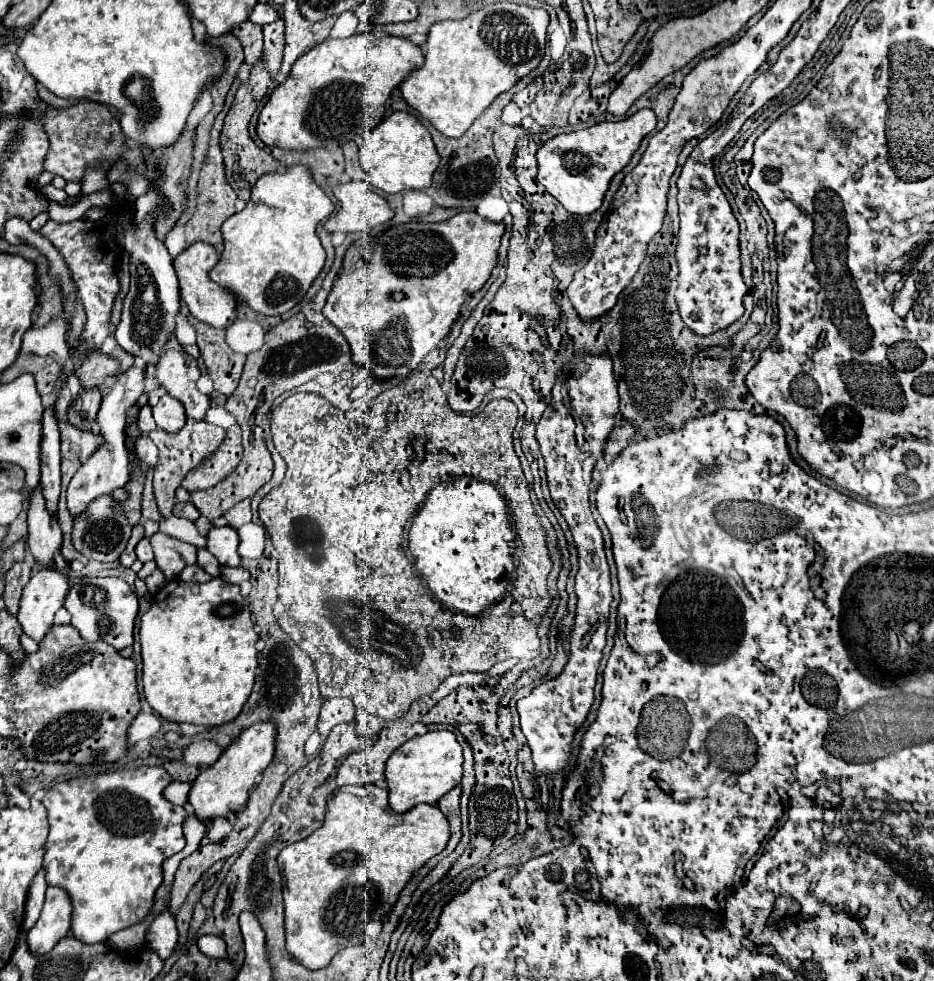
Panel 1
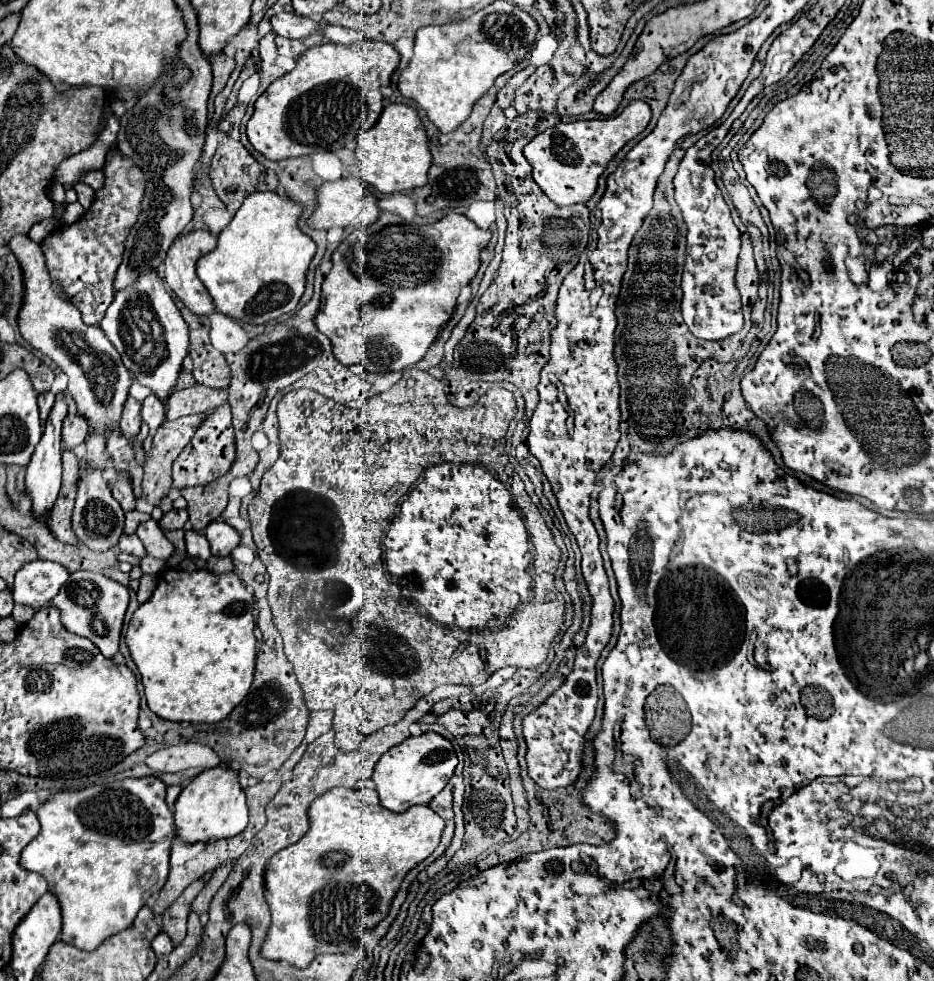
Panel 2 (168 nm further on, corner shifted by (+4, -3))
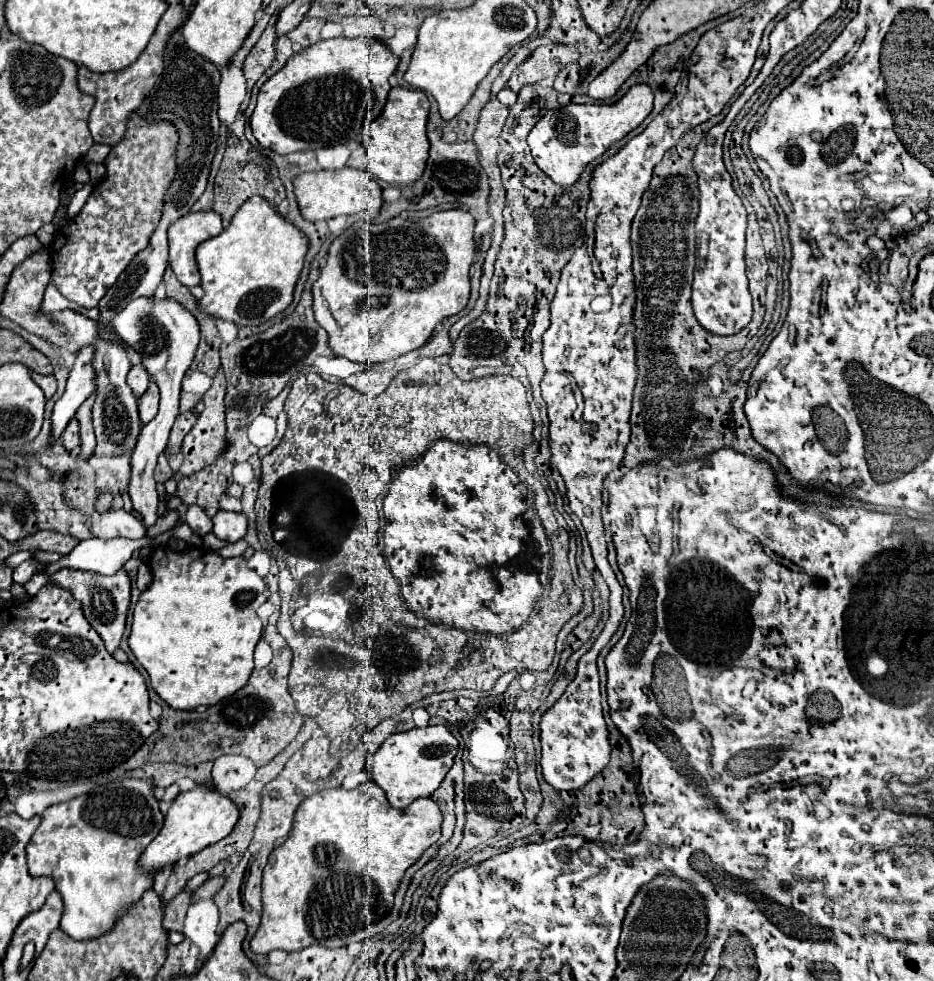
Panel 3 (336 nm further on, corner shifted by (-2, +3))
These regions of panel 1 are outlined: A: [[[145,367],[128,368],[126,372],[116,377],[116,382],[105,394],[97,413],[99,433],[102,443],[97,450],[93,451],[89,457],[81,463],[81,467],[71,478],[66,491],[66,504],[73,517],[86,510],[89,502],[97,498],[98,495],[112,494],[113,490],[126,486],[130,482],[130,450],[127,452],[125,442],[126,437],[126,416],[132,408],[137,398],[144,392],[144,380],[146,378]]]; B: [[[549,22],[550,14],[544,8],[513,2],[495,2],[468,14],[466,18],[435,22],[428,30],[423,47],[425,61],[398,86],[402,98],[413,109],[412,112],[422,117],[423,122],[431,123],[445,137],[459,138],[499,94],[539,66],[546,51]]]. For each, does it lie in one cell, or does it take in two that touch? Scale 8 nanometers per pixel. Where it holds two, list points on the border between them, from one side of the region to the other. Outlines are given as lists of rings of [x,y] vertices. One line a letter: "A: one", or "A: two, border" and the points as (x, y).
A: one
B: one

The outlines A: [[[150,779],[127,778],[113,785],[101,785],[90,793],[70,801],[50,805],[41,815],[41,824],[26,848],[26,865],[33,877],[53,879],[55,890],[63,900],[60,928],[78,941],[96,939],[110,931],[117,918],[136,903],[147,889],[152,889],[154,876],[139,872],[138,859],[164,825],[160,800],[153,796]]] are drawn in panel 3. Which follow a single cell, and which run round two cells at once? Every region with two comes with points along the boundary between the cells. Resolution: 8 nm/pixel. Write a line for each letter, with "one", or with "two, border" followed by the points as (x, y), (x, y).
A: one

